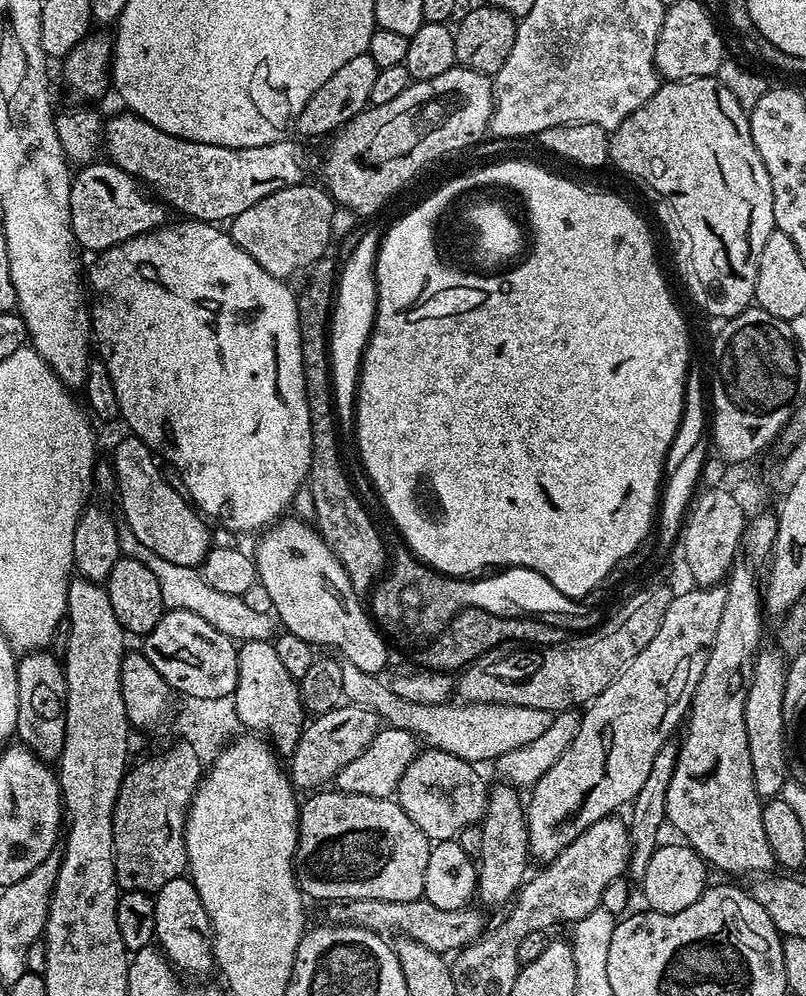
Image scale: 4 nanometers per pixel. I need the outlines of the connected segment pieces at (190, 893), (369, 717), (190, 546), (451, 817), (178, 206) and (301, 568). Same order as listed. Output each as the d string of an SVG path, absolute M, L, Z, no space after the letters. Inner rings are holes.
M187 875L170 878L162 890L154 893L154 926L155 943L177 973L188 977L204 976L213 971L210 918L206 914L206 906L202 906L202 898L198 898L198 890Z
M347 702L332 708L326 713L317 715L313 724L300 733L298 746L292 751L290 763L286 771L291 779L292 787L297 790L316 790L327 782L335 781L338 770L346 766L353 758L358 758L366 746L376 737L382 727L379 716L375 716L368 708L359 708Z
M128 434L125 437L125 440L117 442L110 457L112 471L116 474L116 488L120 492L120 508L124 511L123 523L128 524L130 530L134 530L134 538L138 538L142 546L154 550L158 558L191 568L203 564L210 547L205 517L175 483L168 484L156 465L158 460L152 449L137 436Z
M425 747L406 766L406 774L398 782L394 799L400 809L428 836L429 841L456 840L460 831L471 824L480 824L488 805L490 784L480 777L471 760L463 760L446 750Z
M124 110L121 111L121 116L116 116L112 121L105 123L102 128L102 148L106 153L108 151L107 159L111 163L116 164L126 174L133 177L133 179L140 182L141 185L156 200L163 202L165 205L170 206L171 211L179 214L181 217L190 220L207 220L210 224L219 225L220 220L230 222L238 214L242 214L242 210L250 210L250 206L254 206L254 202L262 202L262 198L266 198L266 194L274 194L274 190L282 190L286 186L294 186L295 184L305 183L308 172L308 156L304 153L304 148L300 144L295 144L292 138L285 138L278 142L270 142L266 146L246 146L245 148L231 148L230 146L214 146L206 142L194 142L193 140L183 140L174 134L166 134L166 130L158 130L158 126L150 126L150 122L146 122L141 116L136 116L133 112Z
M281 518L275 524L263 529L258 539L260 541L256 544L256 552L254 551L258 582L266 586L275 619L279 623L280 620L284 623L283 631L294 634L313 646L333 644L344 655L343 659L347 663L358 666L358 670L373 674L383 673L383 668L388 664L389 641L374 623L365 601L360 601L361 593L351 584L342 562L335 556L334 550L327 545L317 529L303 520Z

